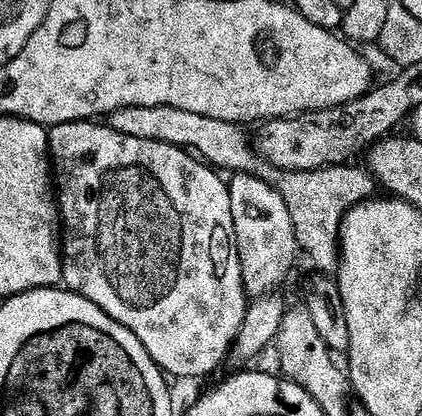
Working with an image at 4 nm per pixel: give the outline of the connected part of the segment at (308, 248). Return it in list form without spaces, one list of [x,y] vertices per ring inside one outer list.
[[[226,141],[230,145],[230,161],[242,161],[246,165],[244,173],[253,173],[272,182],[274,188],[281,189],[282,198],[288,207],[288,215],[292,217],[292,227],[296,231],[299,250],[310,256],[314,265],[335,264],[340,252],[340,228],[342,218],[349,209],[360,202],[375,196],[376,182],[365,168],[357,169],[357,164],[347,163],[333,165],[327,169],[304,171],[303,173],[286,173],[283,169],[268,168],[265,161],[251,149],[242,149],[245,141]]]

